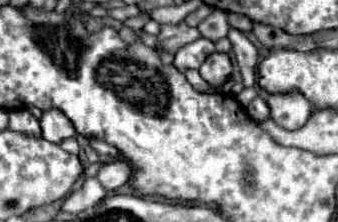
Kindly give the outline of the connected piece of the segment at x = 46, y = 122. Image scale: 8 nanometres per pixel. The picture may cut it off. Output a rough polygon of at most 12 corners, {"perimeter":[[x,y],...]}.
{"perimeter":[[58,109],[42,113],[42,137],[62,143],[76,133]]}

